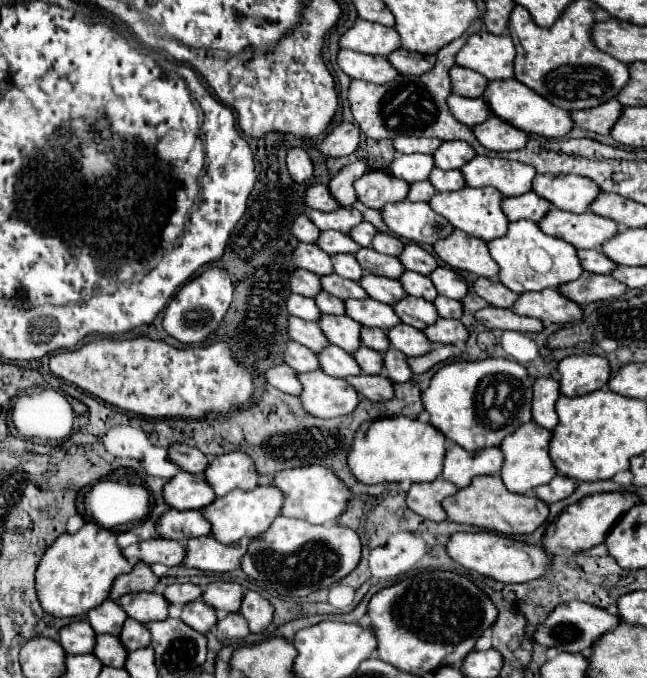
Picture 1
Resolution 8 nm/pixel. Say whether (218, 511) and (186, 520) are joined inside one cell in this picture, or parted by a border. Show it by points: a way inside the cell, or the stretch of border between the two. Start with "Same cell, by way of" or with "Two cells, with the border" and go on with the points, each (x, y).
Two cells, with the border (202, 511), (205, 520), (208, 520), (210, 522), (212, 528), (211, 534)

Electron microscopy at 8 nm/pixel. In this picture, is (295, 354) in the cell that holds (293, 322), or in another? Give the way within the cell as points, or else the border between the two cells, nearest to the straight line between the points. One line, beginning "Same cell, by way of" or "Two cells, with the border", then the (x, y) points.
Two cells, with the border (289, 340), (295, 341), (300, 345), (304, 345), (304, 347), (308, 347), (310, 351), (313, 351), (317, 354)

